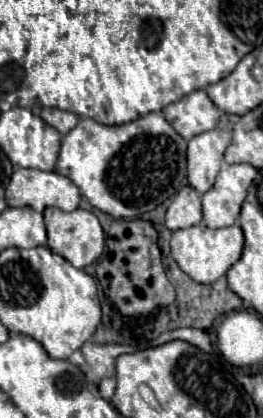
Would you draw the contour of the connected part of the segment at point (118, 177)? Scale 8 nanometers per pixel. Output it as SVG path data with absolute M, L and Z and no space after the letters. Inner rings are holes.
M151 112L129 124L105 126L91 118L81 118L79 124L63 136L57 172L71 178L81 194L101 212L115 218L137 218L149 210L155 210L167 198L171 198L185 182L187 176L187 142L173 130L161 112Z

